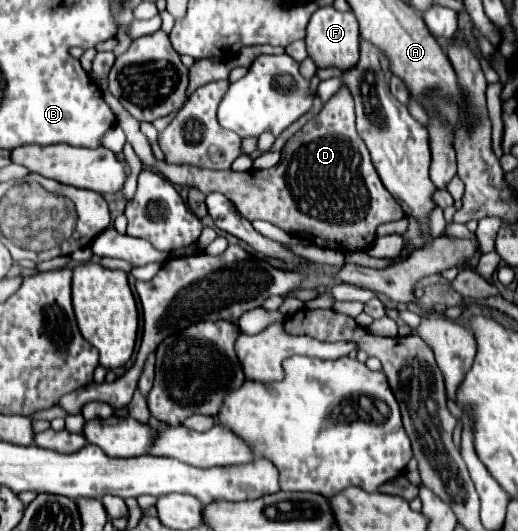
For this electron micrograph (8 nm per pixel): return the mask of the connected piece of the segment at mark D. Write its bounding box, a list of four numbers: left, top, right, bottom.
[105,84,405,252]

